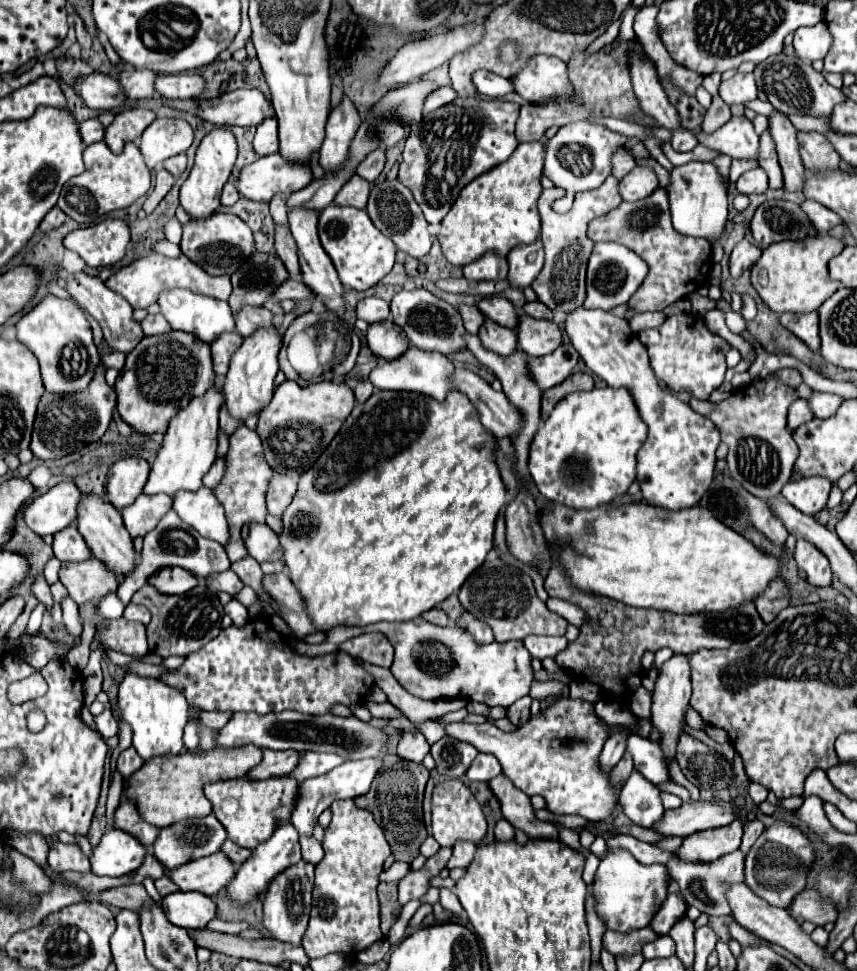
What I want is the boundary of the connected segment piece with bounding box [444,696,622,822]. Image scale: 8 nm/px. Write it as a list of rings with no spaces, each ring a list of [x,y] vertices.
[[[556,696],[550,706],[530,716],[530,720],[512,734],[502,732],[492,722],[454,722],[444,728],[448,736],[470,742],[478,752],[494,754],[502,764],[502,774],[524,794],[540,794],[550,812],[578,814],[588,822],[606,822],[618,804],[622,784],[614,784],[612,772],[604,772],[598,764],[598,756],[608,738],[602,724],[604,722],[594,712],[594,704],[580,698]]]

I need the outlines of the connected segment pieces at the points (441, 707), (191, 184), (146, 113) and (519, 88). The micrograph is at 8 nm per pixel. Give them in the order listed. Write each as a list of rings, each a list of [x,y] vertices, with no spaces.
[[[368,664],[366,670],[370,674],[374,674],[376,686],[384,690],[384,694],[388,696],[388,700],[398,706],[402,710],[402,714],[412,722],[412,724],[420,724],[426,722],[430,718],[438,718],[444,716],[450,710],[458,710],[464,708],[466,702],[464,700],[422,700],[422,698],[414,698],[412,694],[408,694],[404,688],[400,688],[400,684],[394,680],[394,676],[390,674],[388,668],[380,668],[380,666],[372,666]]]
[[[214,128],[212,132],[208,132],[202,138],[202,142],[196,150],[196,162],[194,162],[188,178],[184,180],[184,184],[180,188],[180,204],[184,206],[184,210],[192,218],[206,218],[206,216],[216,212],[216,208],[220,206],[222,186],[228,182],[228,176],[234,168],[236,156],[238,156],[236,138],[228,128]]]
[[[132,108],[116,114],[114,122],[106,128],[104,142],[114,154],[120,154],[126,142],[140,138],[140,134],[154,122],[156,114],[144,108]]]
[[[532,56],[526,68],[512,76],[514,92],[526,102],[546,102],[558,96],[572,96],[566,64],[554,56]]]

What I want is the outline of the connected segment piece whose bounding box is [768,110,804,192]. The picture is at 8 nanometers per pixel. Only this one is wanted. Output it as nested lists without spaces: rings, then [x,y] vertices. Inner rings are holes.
[[[774,110],[768,116],[768,130],[774,138],[778,160],[784,172],[784,190],[786,192],[800,192],[804,186],[804,164],[798,152],[796,128],[790,124],[788,116]]]

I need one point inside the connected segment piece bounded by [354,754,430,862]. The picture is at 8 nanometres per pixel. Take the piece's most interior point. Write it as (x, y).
(395, 799)

